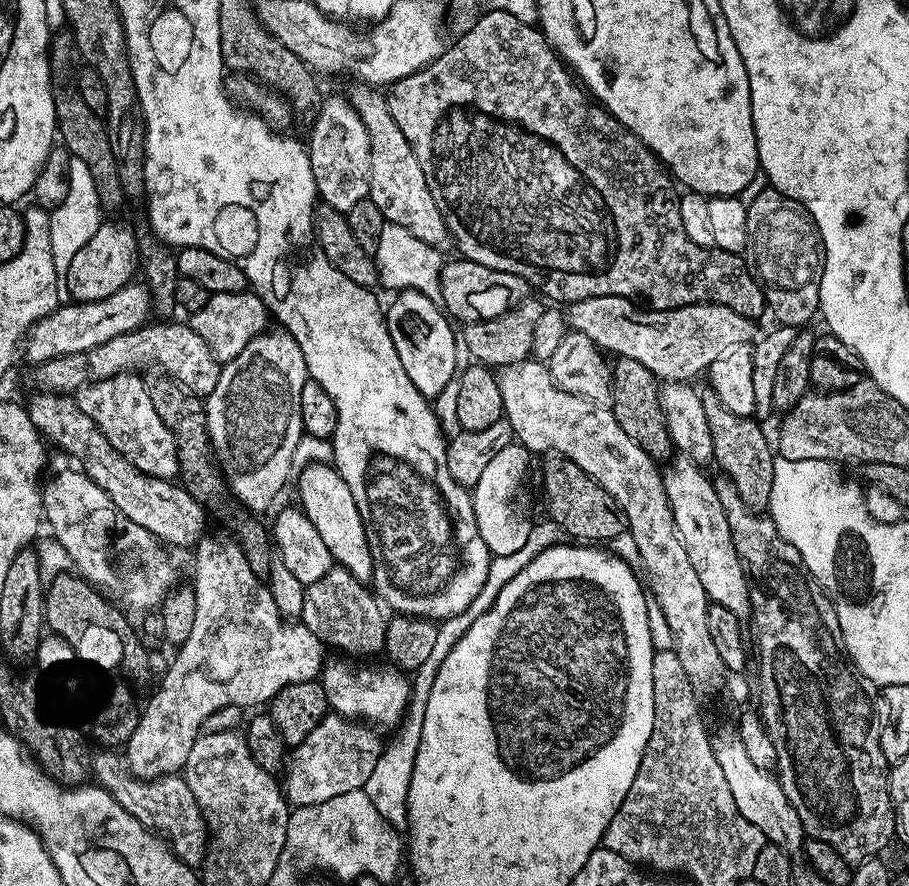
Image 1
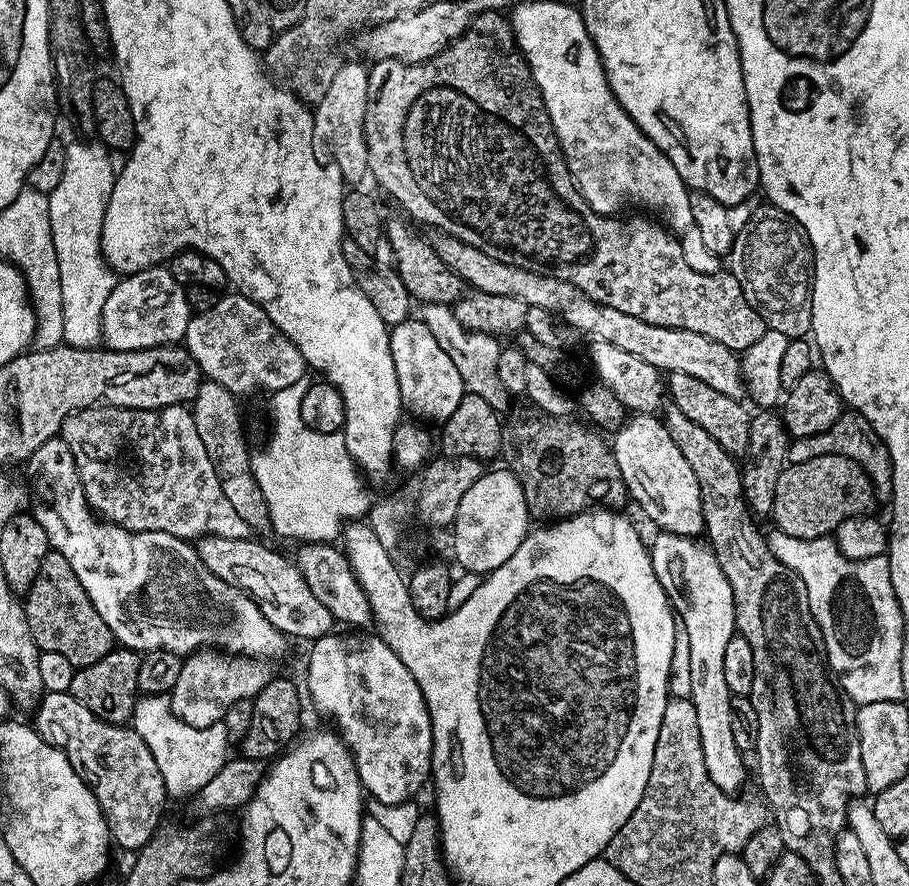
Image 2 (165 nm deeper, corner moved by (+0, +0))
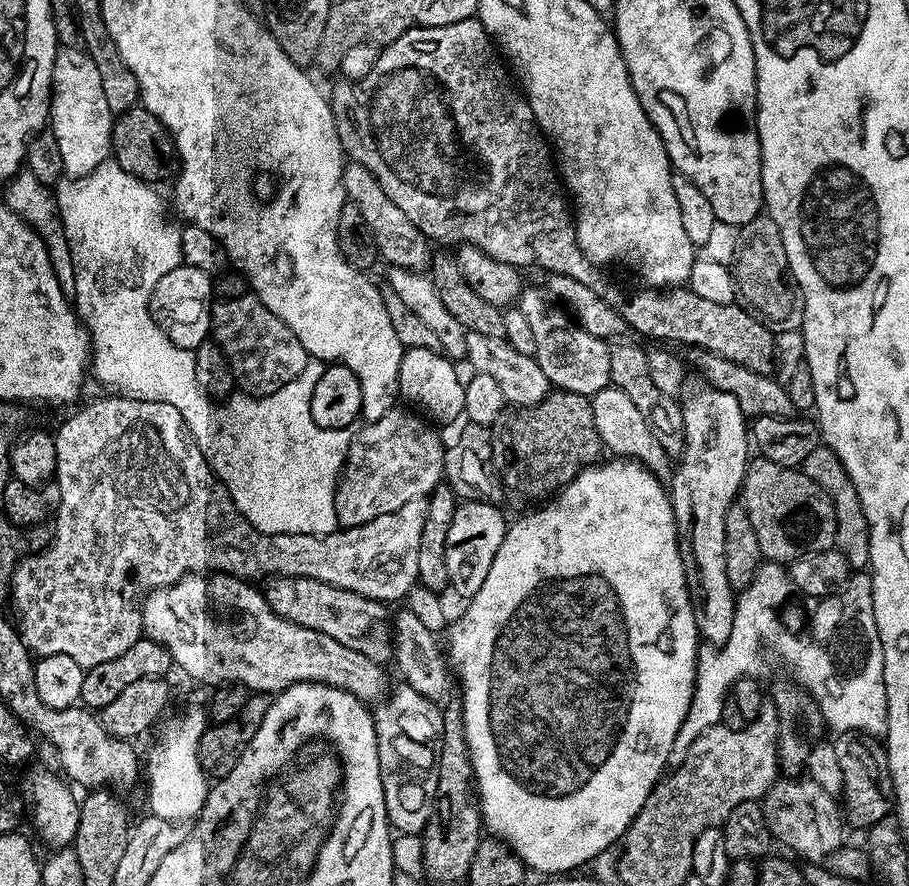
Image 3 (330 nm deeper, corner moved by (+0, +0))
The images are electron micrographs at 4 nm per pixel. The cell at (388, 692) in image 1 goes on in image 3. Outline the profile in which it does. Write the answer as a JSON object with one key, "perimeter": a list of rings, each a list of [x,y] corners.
{"perimeter":[[[407,684],[394,692],[372,712],[386,814],[397,833],[420,834],[436,796],[436,754],[444,732],[443,711],[435,701],[426,699]]]}

